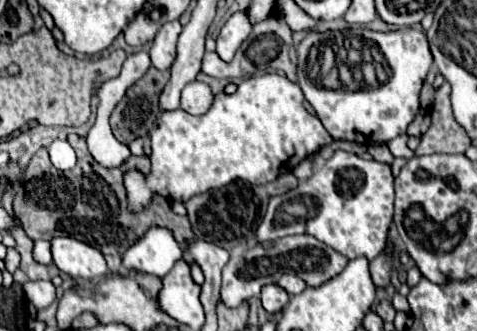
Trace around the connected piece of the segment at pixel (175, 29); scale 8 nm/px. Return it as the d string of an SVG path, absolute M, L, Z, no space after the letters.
M171 21L171 23L165 23L153 39L153 45L149 49L149 57L151 57L151 63L155 67L159 67L161 71L169 69L171 63L175 61L175 45L177 45L179 33L181 33L181 23Z

